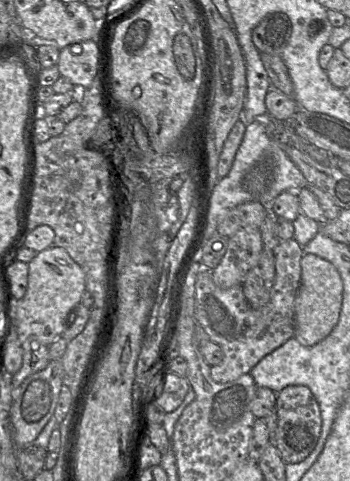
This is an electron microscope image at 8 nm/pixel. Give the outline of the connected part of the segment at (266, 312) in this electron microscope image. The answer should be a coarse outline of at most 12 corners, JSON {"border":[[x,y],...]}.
{"border":[[273,250],[267,305],[242,285],[218,287],[202,268],[196,321],[224,353],[210,369],[231,382],[294,335],[303,250]]}

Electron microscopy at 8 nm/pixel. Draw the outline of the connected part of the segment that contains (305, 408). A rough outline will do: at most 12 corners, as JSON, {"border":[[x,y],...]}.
{"border":[[308,387],[276,395],[274,446],[285,464],[298,463],[321,431]]}

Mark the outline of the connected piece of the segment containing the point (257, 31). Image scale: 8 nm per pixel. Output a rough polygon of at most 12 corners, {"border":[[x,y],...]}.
{"border":[[281,12],[268,14],[253,29],[260,53],[280,56],[292,27]]}

